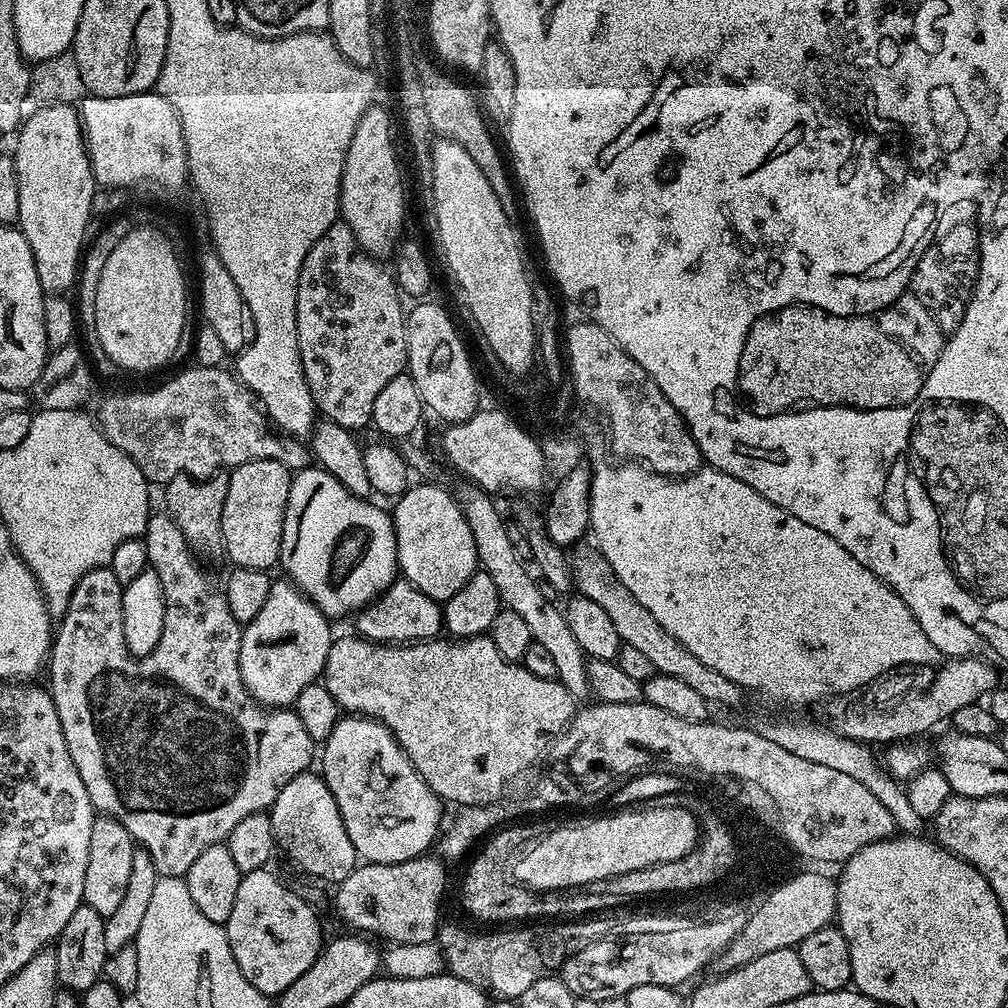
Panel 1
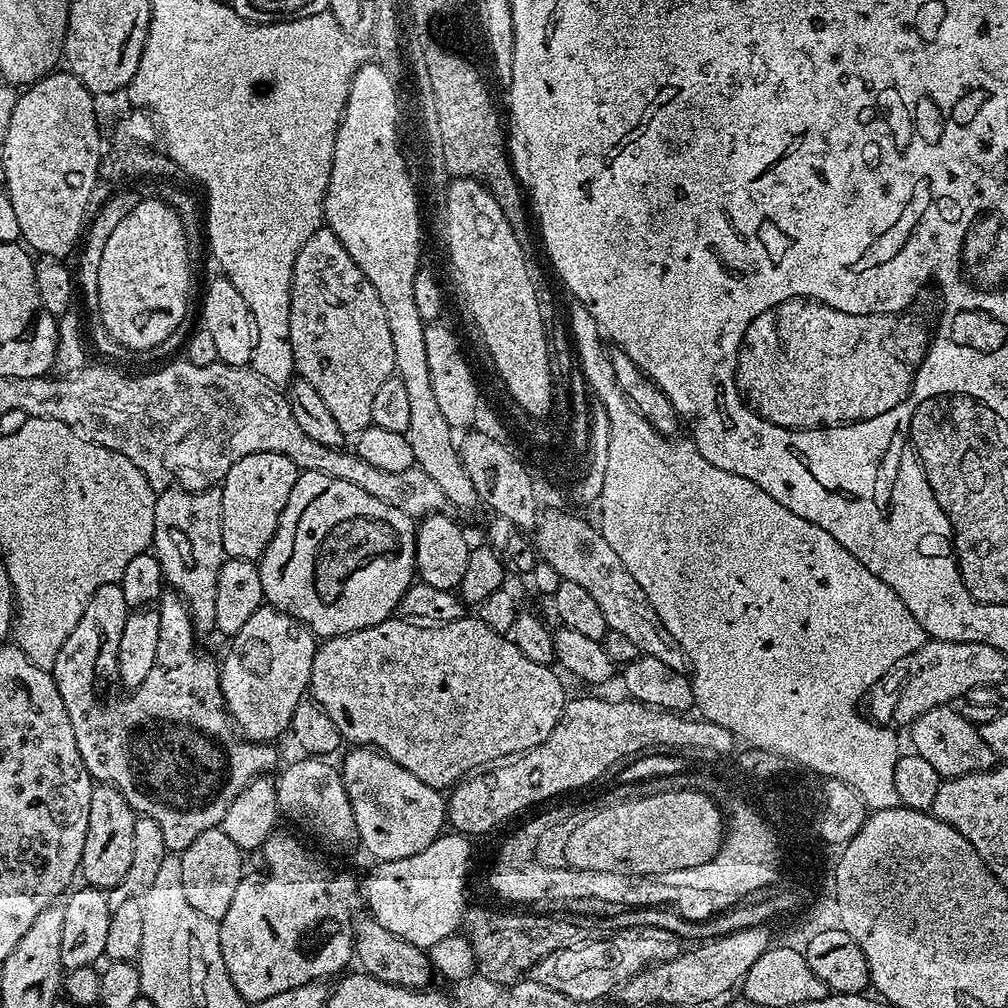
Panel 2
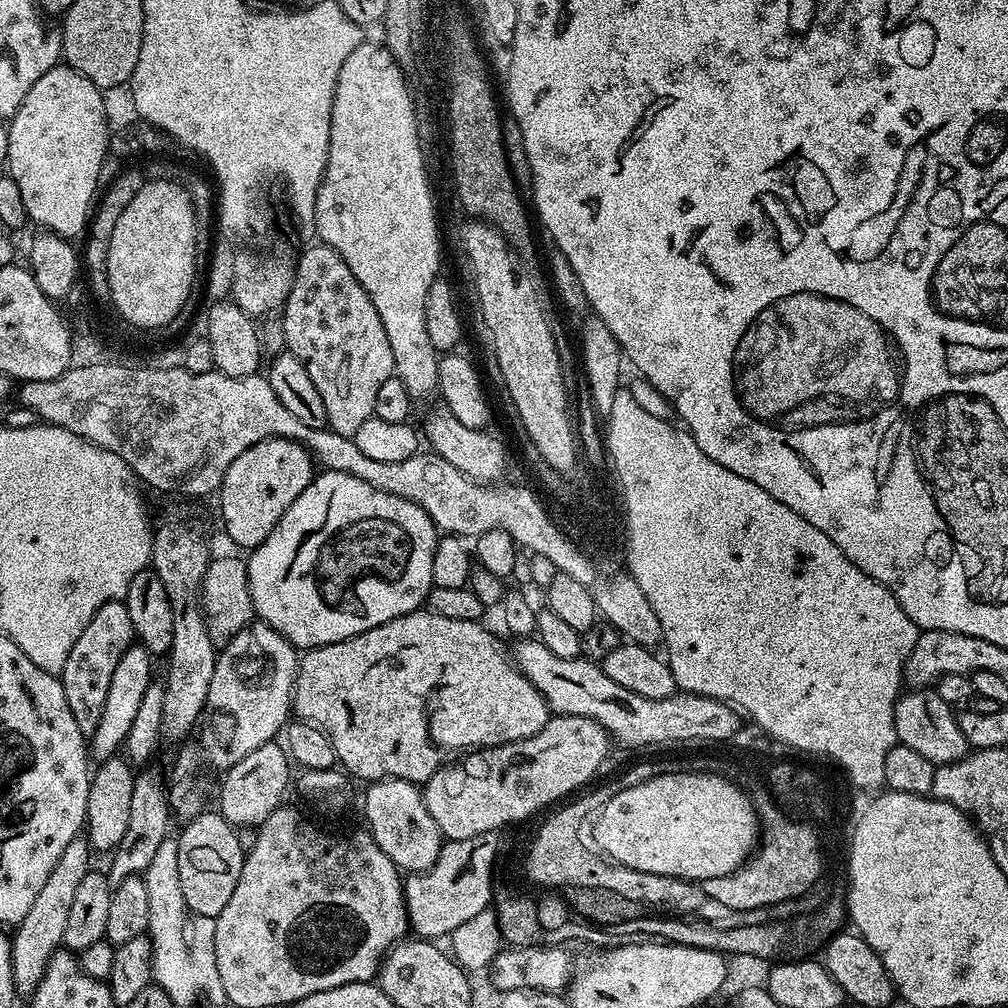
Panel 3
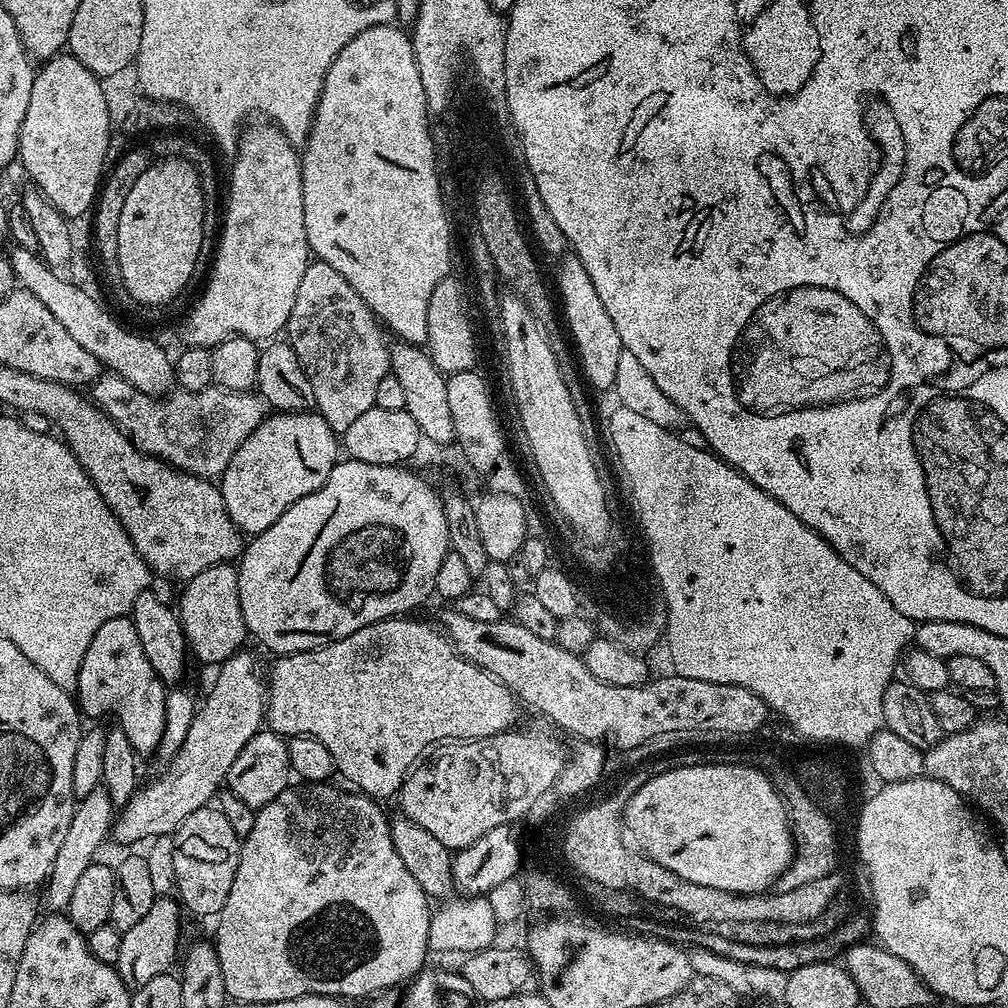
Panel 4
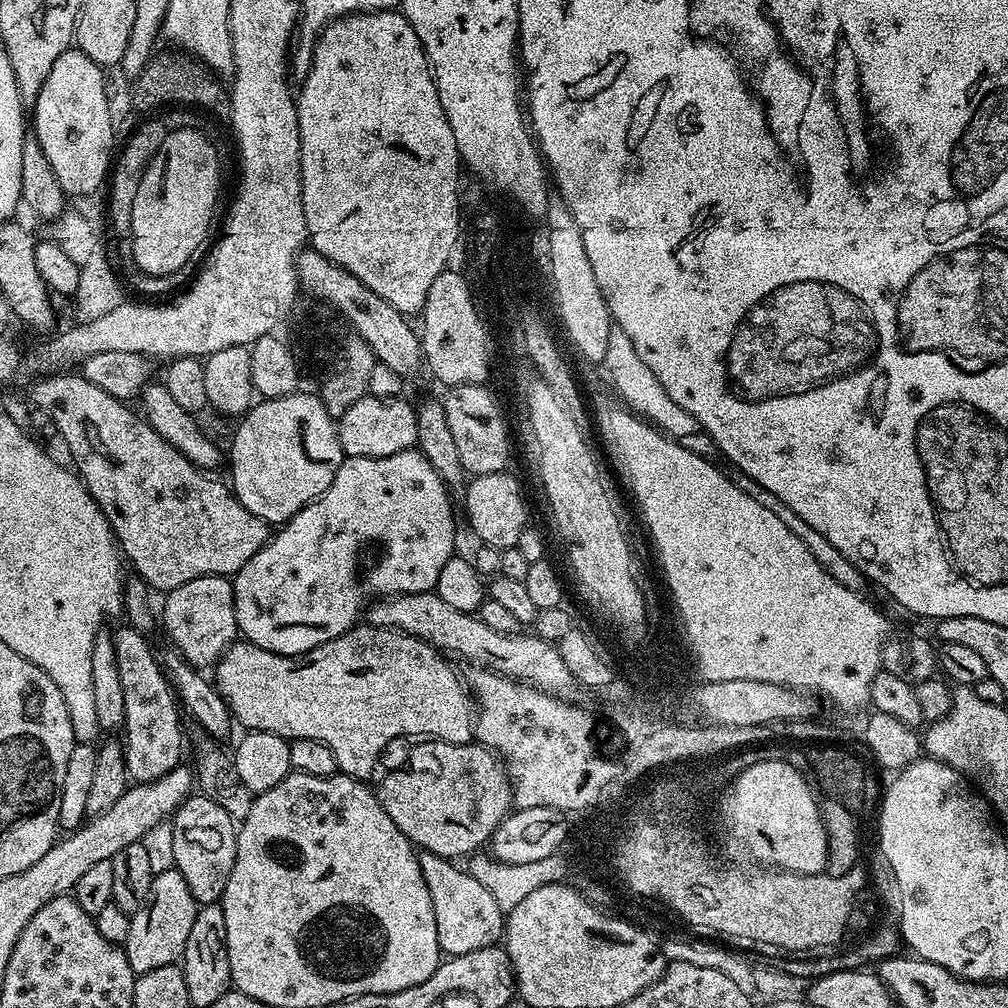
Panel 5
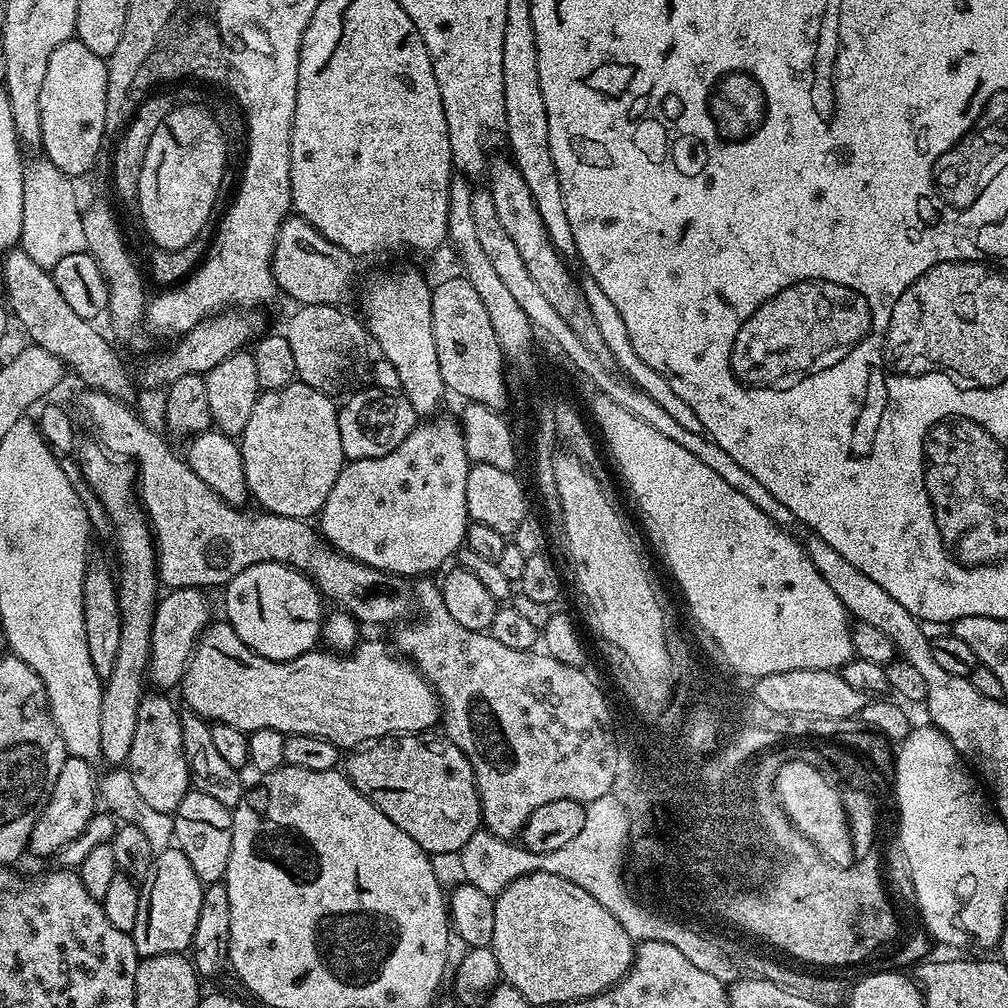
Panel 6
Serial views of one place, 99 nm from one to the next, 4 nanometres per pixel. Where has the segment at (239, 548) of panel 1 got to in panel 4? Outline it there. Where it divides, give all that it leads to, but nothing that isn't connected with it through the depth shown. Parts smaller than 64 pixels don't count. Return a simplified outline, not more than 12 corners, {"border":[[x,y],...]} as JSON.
{"border":[[315,410],[265,415],[218,480],[264,532],[338,463]]}

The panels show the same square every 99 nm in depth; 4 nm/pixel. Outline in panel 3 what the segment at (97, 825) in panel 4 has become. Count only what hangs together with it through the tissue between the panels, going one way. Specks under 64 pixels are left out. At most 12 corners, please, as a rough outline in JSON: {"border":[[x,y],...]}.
{"border":[[72,840],[11,941],[17,997],[31,997],[63,945],[70,905],[93,867]]}

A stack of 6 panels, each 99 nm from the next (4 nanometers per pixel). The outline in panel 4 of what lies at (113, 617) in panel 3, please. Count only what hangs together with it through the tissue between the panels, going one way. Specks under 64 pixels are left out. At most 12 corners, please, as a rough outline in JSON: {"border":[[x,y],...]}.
{"border":[[131,615],[102,622],[74,698],[85,717],[116,700],[137,757],[166,730],[169,689],[146,659]]}

